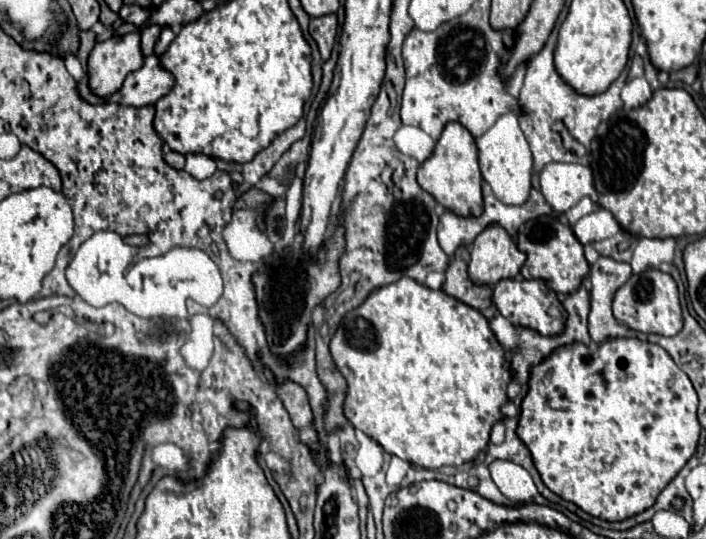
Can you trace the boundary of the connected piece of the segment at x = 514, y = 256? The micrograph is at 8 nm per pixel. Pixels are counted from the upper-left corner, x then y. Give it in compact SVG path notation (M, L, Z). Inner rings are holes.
M490 224L472 242L468 274L472 282L496 284L504 278L516 278L524 262L526 254L518 250L508 232L500 224Z

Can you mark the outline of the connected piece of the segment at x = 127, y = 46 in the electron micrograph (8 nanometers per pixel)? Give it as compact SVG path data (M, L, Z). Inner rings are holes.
M140 34L116 36L94 46L88 56L88 86L98 98L116 94L124 78L142 66Z

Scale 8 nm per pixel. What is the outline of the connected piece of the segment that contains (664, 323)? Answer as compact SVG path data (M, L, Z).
M646 270L642 274L632 274L628 282L616 290L614 316L618 322L638 332L662 334L662 336L678 334L678 330L682 330L682 310L674 278L660 270Z

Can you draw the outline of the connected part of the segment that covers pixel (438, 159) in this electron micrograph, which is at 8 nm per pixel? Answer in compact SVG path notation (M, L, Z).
M448 122L440 134L440 138L436 140L436 148L434 152L430 154L428 160L424 160L420 166L418 166L418 184L436 198L436 202L440 202L446 210L454 210L456 214L482 214L482 174L480 174L480 168L478 168L478 148L476 148L476 142L474 142L474 136L460 124L460 122Z

